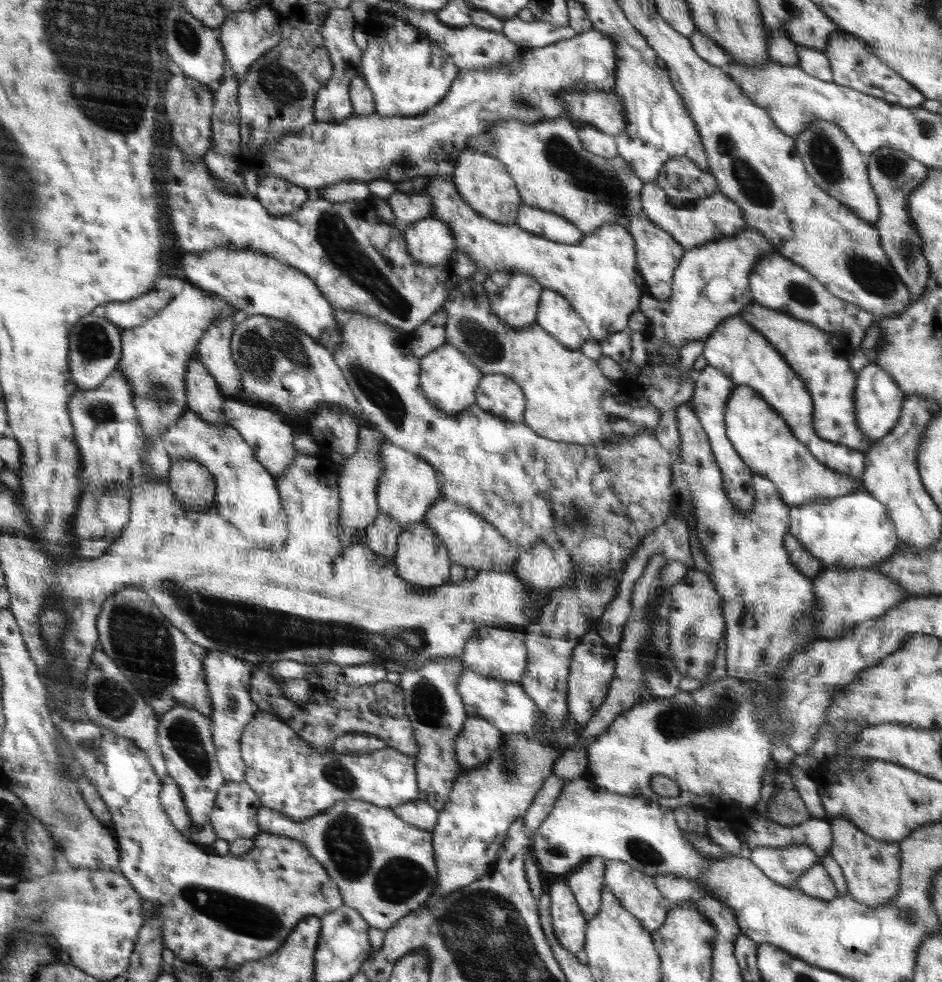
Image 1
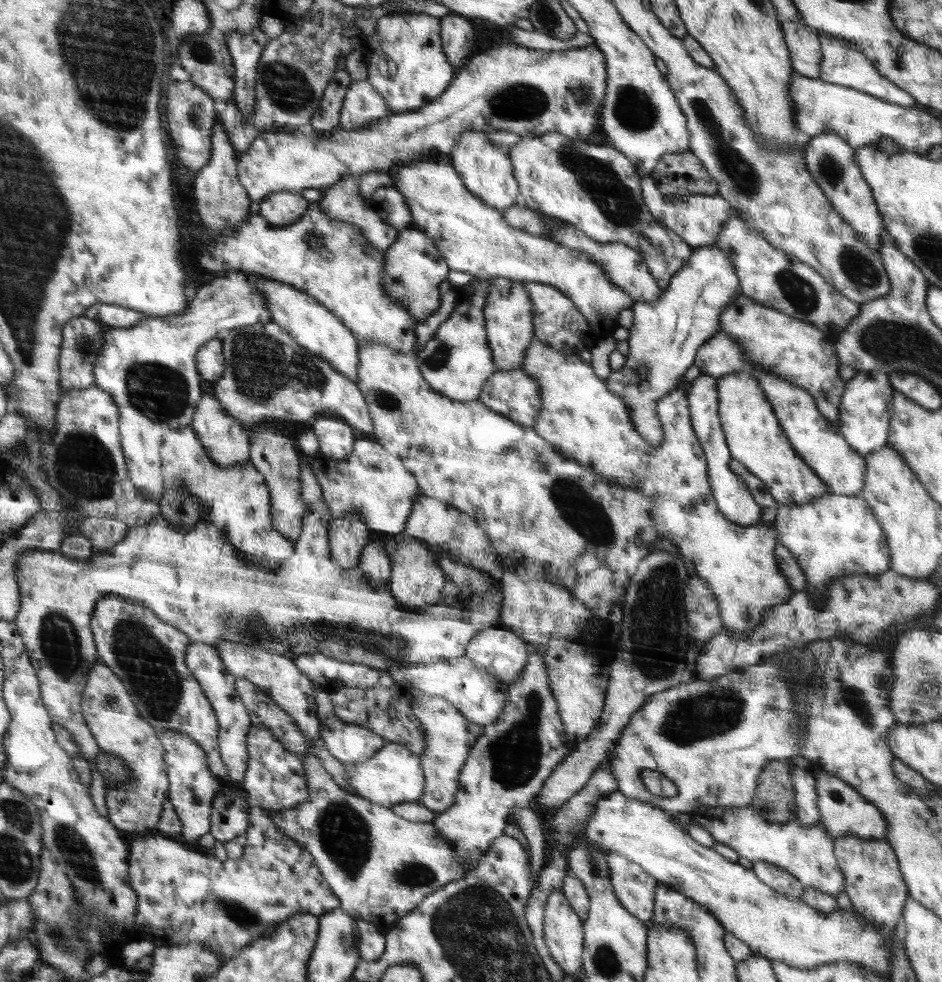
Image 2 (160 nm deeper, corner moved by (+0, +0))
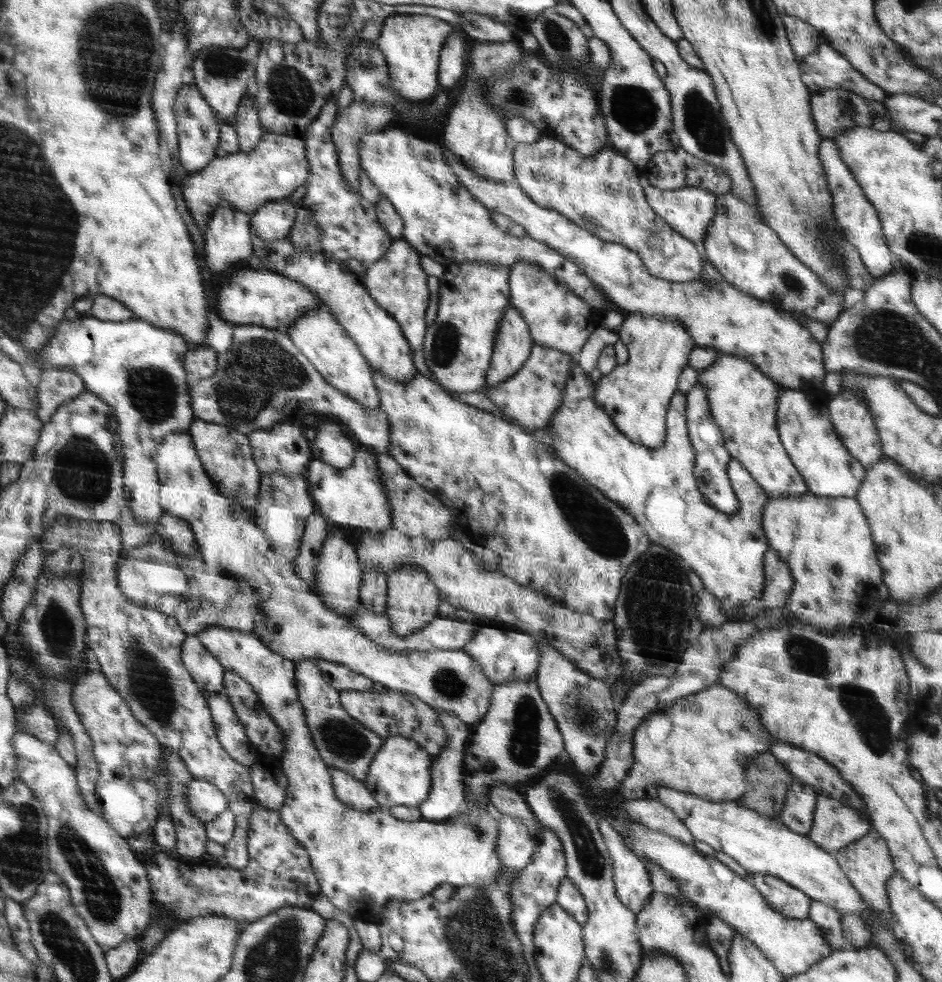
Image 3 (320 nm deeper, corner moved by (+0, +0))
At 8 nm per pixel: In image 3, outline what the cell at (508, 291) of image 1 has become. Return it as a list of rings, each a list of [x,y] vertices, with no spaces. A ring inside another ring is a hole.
[[[512,301],[505,309],[504,319],[497,331],[493,347],[492,364],[486,374],[485,388],[488,390],[505,383],[529,360],[536,345],[521,310],[512,307]]]

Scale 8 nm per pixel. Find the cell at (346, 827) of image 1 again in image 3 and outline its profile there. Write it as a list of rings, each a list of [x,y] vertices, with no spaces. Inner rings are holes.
[[[218,625],[208,630],[196,631],[205,647],[209,649],[226,671],[244,677],[260,695],[262,703],[272,719],[281,726],[286,736],[286,750],[279,758],[282,773],[288,776],[289,794],[284,806],[278,809],[281,819],[289,827],[289,831],[309,851],[313,869],[316,870],[321,893],[339,908],[355,917],[378,924],[388,902],[422,899],[432,894],[440,886],[451,884],[467,889],[478,890],[484,886],[495,884],[501,876],[501,858],[497,852],[497,838],[500,827],[497,821],[482,807],[474,806],[474,802],[465,802],[465,806],[456,815],[443,821],[426,820],[406,821],[395,817],[386,808],[370,812],[359,812],[350,808],[338,798],[333,784],[332,771],[312,741],[312,733],[306,725],[304,707],[298,702],[294,663],[288,657],[270,649],[258,636],[245,633],[240,629],[227,629]]]

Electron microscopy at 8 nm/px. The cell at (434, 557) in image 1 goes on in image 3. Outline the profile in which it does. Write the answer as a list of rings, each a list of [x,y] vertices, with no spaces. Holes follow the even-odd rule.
[[[405,564],[388,576],[388,607],[390,623],[396,633],[408,636],[438,617],[442,594],[436,584],[430,579],[429,573],[421,566]]]

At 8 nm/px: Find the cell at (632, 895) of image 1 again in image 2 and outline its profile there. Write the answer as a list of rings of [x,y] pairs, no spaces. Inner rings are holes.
[[[616,851],[608,852],[607,856],[618,900],[641,921],[649,922],[656,910],[656,892],[660,882]]]

